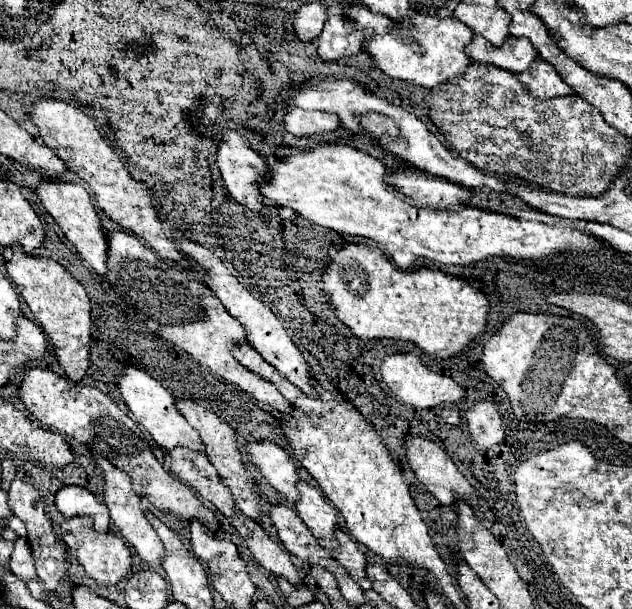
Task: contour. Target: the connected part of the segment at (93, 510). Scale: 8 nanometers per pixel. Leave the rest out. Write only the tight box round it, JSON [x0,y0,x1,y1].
[55,486,109,532]

